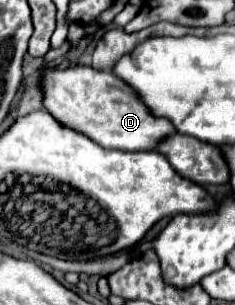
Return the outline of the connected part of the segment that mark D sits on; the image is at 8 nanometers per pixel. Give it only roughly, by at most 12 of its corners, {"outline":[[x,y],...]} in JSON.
{"outline":[[44,70],[44,108],[104,148],[176,134],[110,70]]}

